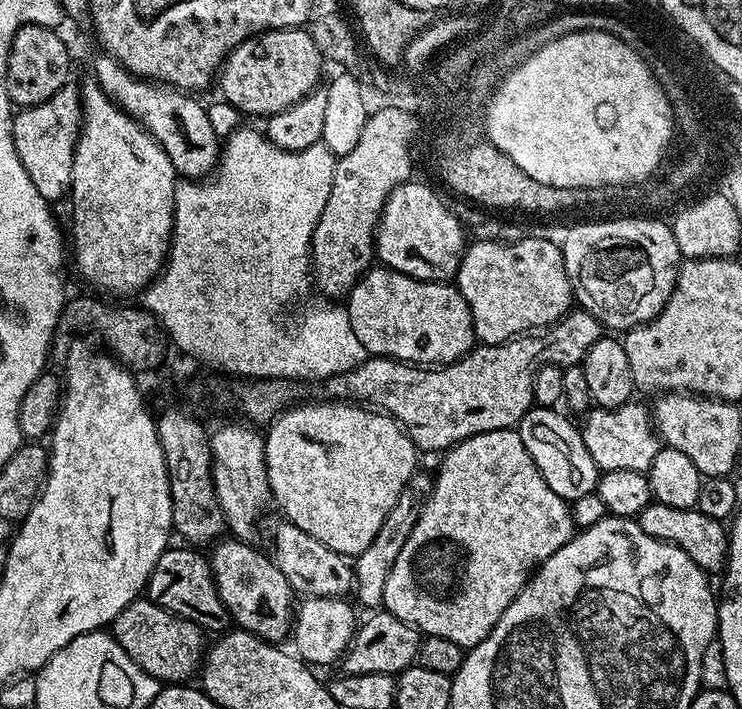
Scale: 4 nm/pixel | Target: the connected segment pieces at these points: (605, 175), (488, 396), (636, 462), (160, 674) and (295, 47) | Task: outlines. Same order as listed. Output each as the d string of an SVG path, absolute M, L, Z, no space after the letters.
M579 32L578 34L557 35L553 39L542 43L540 49L532 57L521 59L512 72L509 72L495 86L495 91L489 97L484 109L484 128L488 131L486 140L498 150L502 150L530 178L537 182L546 182L546 186L562 186L563 188L596 188L610 187L615 184L639 184L655 177L661 171L660 163L672 144L672 122L674 123L673 107L670 105L668 96L663 86L656 80L656 76L641 53L637 52L633 45L617 36L611 36L608 32Z
M570 310L555 324L535 334L517 336L504 344L480 344L453 364L421 366L410 364L406 360L392 360L389 356L369 356L358 366L354 366L354 370L329 377L326 380L327 395L337 400L363 402L394 417L421 453L440 454L461 440L469 440L483 432L516 428L524 415L534 407L534 378L539 374L540 368L547 364L563 369L583 365L586 354L590 354L590 346L594 346L594 342L598 342L605 332L604 325L598 318L594 318L594 314Z
M636 400L628 401L618 408L589 409L580 424L581 436L599 471L634 470L647 473L662 442L654 429L649 409Z
M147 598L131 600L126 610L112 620L110 632L140 669L157 682L167 682L169 685L187 681L187 676L195 672L197 675L206 655L205 629Z
M303 27L275 28L272 32L261 32L258 36L243 40L225 58L218 73L219 95L229 104L233 104L241 114L248 115L249 112L252 116L267 118L273 116L275 112L294 106L294 102L298 102L304 96L309 96L317 88L321 83L320 64L322 65L322 57L318 46L314 44L314 38L311 37L310 32Z

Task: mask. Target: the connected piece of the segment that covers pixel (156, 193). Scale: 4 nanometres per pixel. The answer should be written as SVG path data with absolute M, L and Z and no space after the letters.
M89 78L80 88L80 102L82 105L82 123L80 137L76 143L76 153L72 159L72 186L70 189L70 201L72 200L72 244L76 247L76 268L80 276L88 284L101 288L104 292L117 292L120 296L128 296L131 292L143 293L144 289L164 271L164 265L168 262L168 250L172 246L172 227L174 226L174 214L176 213L176 186L178 173L170 162L166 150L158 141L149 134L133 116L123 112L102 91L95 79Z

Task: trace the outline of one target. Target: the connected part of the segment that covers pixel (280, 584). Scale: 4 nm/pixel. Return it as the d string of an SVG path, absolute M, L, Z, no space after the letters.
M224 538L211 549L210 563L212 565L212 577L216 580L218 592L222 602L226 606L229 617L236 620L241 629L258 638L269 642L284 642L280 640L289 639L294 628L294 593L290 582L286 582L286 574L278 570L276 561L271 559L267 551L259 552L255 543L248 543L235 538Z

